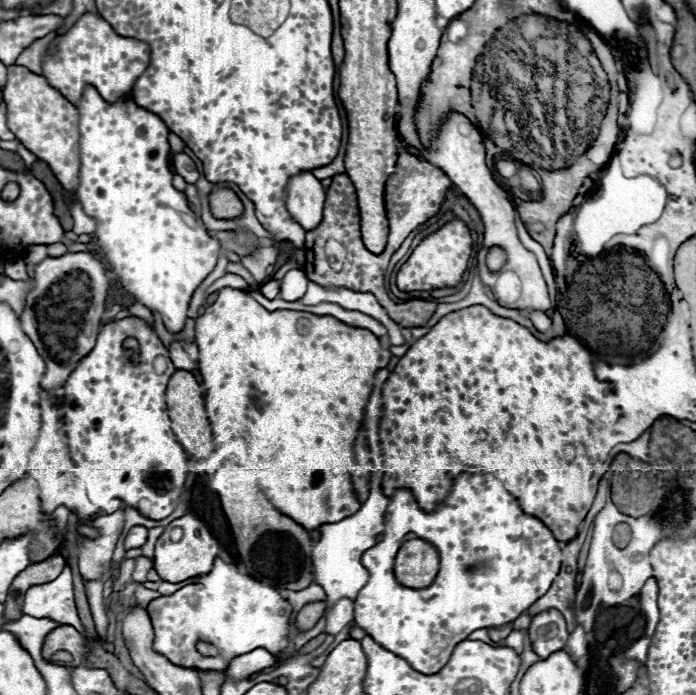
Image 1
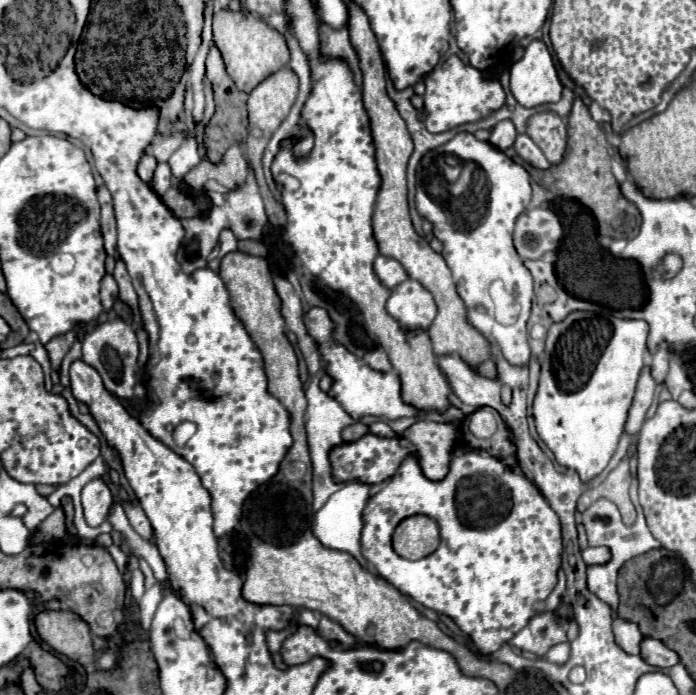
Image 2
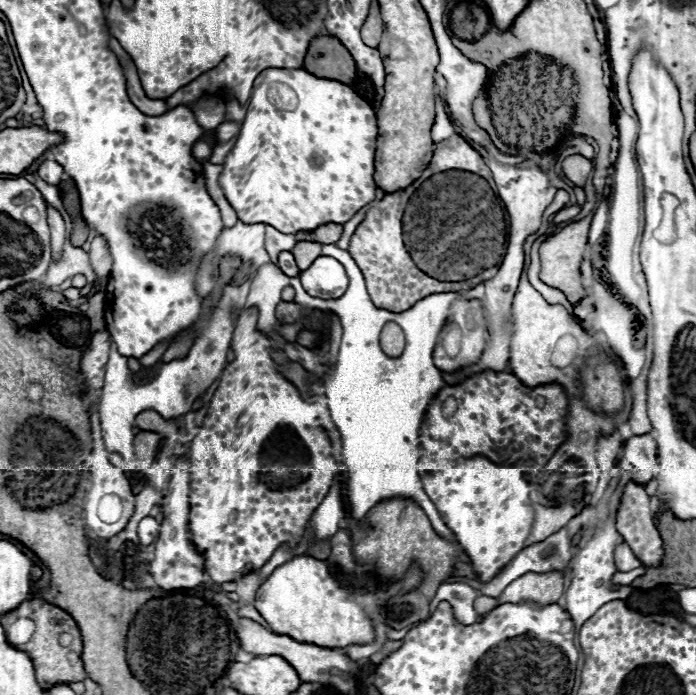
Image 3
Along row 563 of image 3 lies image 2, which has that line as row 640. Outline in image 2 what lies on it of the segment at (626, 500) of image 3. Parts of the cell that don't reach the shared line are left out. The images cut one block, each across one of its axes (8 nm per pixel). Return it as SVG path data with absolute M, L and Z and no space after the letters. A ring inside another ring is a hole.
M644 638L640 642L640 656L650 666L660 666L660 668L668 668L668 666L674 666L676 662L680 662L678 654L656 638Z

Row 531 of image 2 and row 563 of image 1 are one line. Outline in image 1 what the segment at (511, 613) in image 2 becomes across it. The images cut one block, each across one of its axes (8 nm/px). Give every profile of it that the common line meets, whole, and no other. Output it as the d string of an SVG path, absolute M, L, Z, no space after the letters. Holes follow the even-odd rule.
M470 474L458 476L456 482L454 482L454 486L452 486L452 492L448 494L448 498L446 498L446 500L440 504L440 508L438 508L436 512L432 512L432 514L424 512L424 510L418 506L416 498L412 496L410 490L396 490L394 496L390 496L390 504L388 504L388 514L386 514L386 524L384 524L384 526L386 526L386 528L384 528L384 532L382 532L382 540L380 540L376 546L368 548L368 550L362 554L362 562L364 562L364 566L366 566L368 572L370 572L370 580L368 580L368 586L364 586L364 590L360 590L360 594L358 594L358 598L356 598L356 626L364 628L366 634L370 634L370 636L372 636L380 646L384 646L386 650L390 650L390 652L406 658L406 660L412 664L412 668L418 670L418 672L422 672L422 674L436 674L436 672L440 672L440 670L446 666L446 662L450 660L454 646L456 646L458 642L466 640L468 634L472 634L474 630L480 630L480 628L496 628L496 626L504 626L504 624L514 622L522 612L526 612L538 598L542 598L542 596L548 592L550 584L554 582L554 578L556 578L556 574L558 574L558 570L560 570L560 562L562 562L560 546L558 546L558 540L552 536L552 532L550 532L538 518L532 518L532 516L524 514L524 512L520 510L518 502L504 490L502 482L496 480L496 478L492 478L492 476L470 476ZM408 534L410 534L410 538L424 538L426 542L434 544L434 548L436 548L438 554L440 554L440 572L438 572L436 580L432 582L432 586L428 586L428 588L412 590L412 588L408 588L408 586L398 584L398 580L394 578L394 558L396 558L398 548L402 546L402 542L406 540Z

